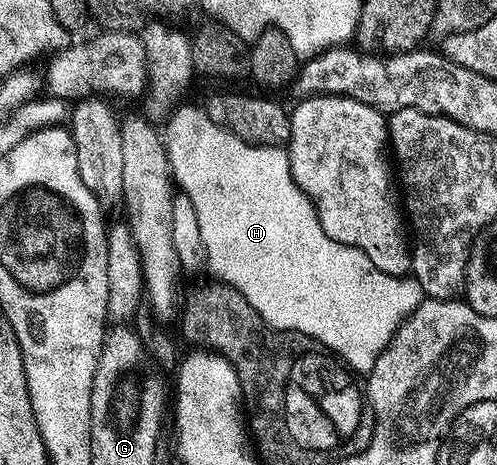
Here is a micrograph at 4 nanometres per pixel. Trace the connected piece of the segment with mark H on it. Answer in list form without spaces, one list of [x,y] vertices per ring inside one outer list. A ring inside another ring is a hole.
[[[179,105],[169,115],[171,118],[166,122],[166,130],[164,126],[166,155],[170,161],[170,172],[177,189],[186,194],[188,200],[192,200],[192,208],[196,208],[196,220],[200,224],[200,233],[204,239],[206,265],[209,273],[214,273],[211,275],[217,281],[227,282],[232,288],[236,288],[236,292],[240,292],[244,296],[244,300],[248,300],[248,304],[252,304],[252,308],[256,308],[256,312],[268,325],[274,326],[278,330],[299,330],[301,334],[312,336],[317,342],[322,342],[333,350],[351,370],[362,376],[369,375],[380,352],[384,352],[384,348],[390,343],[396,331],[401,328],[406,317],[424,301],[422,286],[413,276],[380,272],[380,268],[376,268],[376,264],[372,264],[372,260],[368,260],[368,256],[364,256],[364,252],[360,248],[352,248],[332,240],[332,236],[328,236],[328,232],[324,232],[318,219],[318,213],[310,203],[310,198],[296,184],[290,171],[290,156],[285,149],[276,146],[250,146],[235,134],[229,134],[224,127],[212,124],[212,120],[201,105],[181,106]]]

